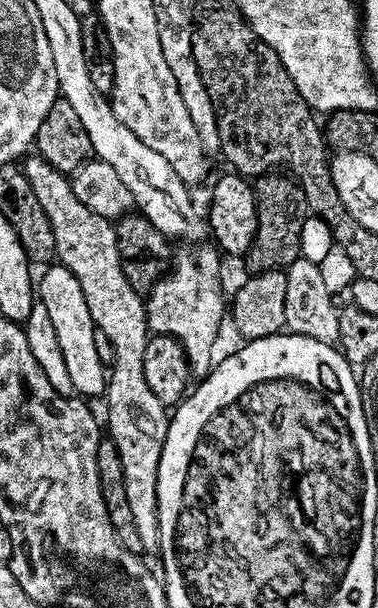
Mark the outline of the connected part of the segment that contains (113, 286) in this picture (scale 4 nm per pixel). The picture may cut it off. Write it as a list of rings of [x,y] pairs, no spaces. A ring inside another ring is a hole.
[[[30,157],[21,163],[22,171],[52,224],[57,261],[80,280],[88,312],[92,312],[94,329],[114,353],[114,366],[112,362],[104,395],[106,422],[110,425],[108,438],[116,444],[120,464],[124,464],[124,496],[128,496],[128,508],[132,511],[132,521],[136,524],[143,551],[157,551],[160,544],[158,473],[171,415],[168,408],[160,404],[156,392],[148,388],[148,380],[144,378],[144,350],[152,337],[146,322],[146,304],[143,295],[137,294],[124,276],[115,223],[104,216],[96,216],[88,204],[80,204],[80,200],[76,200],[73,181],[52,168],[48,160]]]

